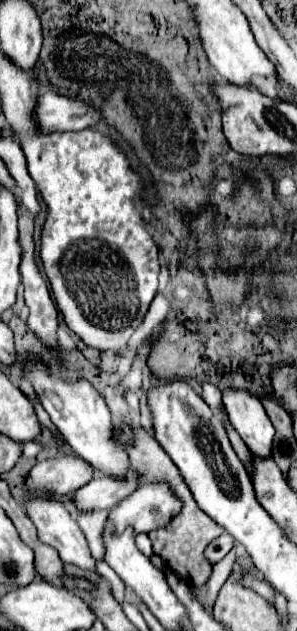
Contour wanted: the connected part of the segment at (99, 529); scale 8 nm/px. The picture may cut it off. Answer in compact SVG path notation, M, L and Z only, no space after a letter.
M107 510L105 512L91 512L91 514L81 514L77 516L79 528L85 532L85 538L89 542L91 554L95 560L105 560L105 544L103 544L103 526L107 522Z

